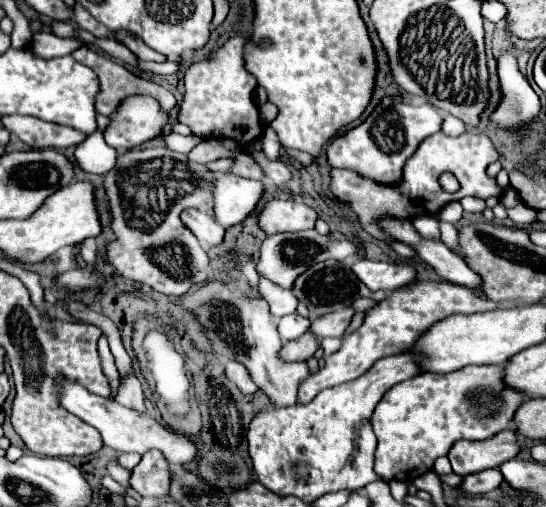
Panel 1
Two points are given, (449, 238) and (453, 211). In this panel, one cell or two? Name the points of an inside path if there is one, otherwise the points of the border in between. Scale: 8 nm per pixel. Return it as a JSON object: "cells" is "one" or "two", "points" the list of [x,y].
{"cells":"two","points":[[438,214],[440,215],[440,218],[443,221],[458,226]]}

